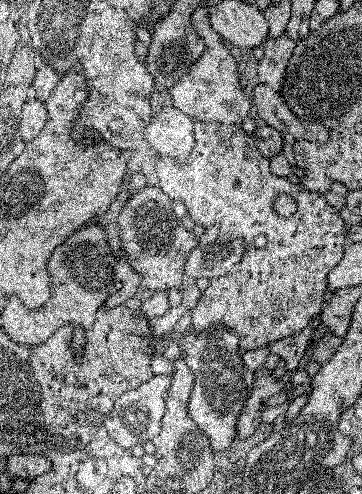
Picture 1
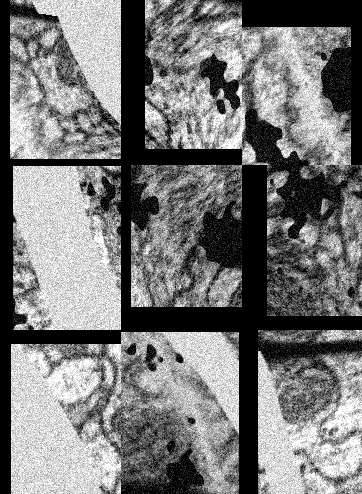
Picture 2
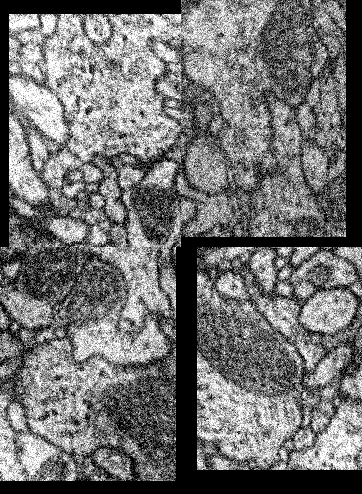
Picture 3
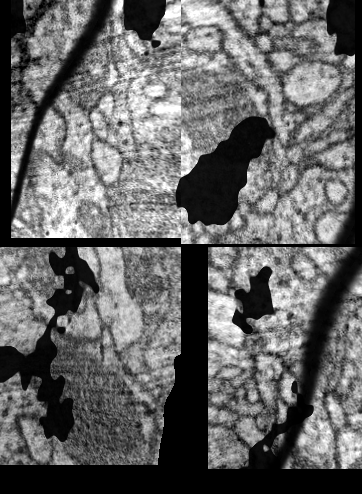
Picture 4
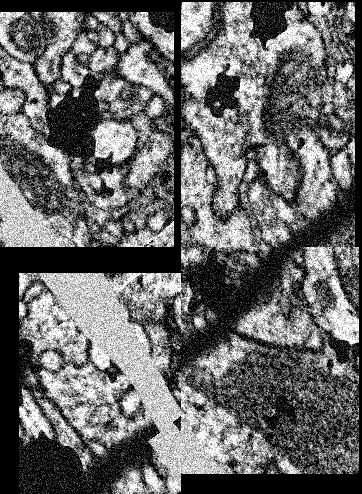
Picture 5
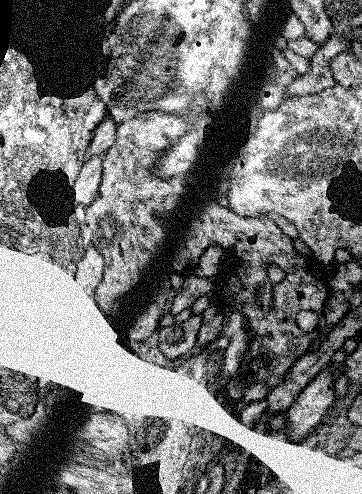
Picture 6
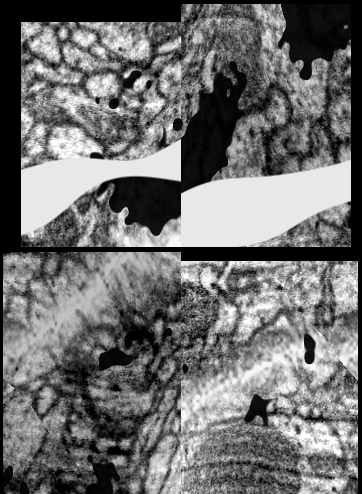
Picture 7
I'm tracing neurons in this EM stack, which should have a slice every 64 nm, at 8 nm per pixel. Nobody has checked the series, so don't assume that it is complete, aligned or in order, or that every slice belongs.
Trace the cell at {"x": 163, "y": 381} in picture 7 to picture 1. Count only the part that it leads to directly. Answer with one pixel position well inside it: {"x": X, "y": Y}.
{"x": 359, "y": 233}

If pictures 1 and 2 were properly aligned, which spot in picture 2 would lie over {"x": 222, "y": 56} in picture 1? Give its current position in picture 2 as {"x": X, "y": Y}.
{"x": 88, "y": 419}

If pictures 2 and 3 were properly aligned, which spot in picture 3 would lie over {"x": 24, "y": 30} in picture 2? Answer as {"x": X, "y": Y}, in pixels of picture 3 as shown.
{"x": 176, "y": 43}

